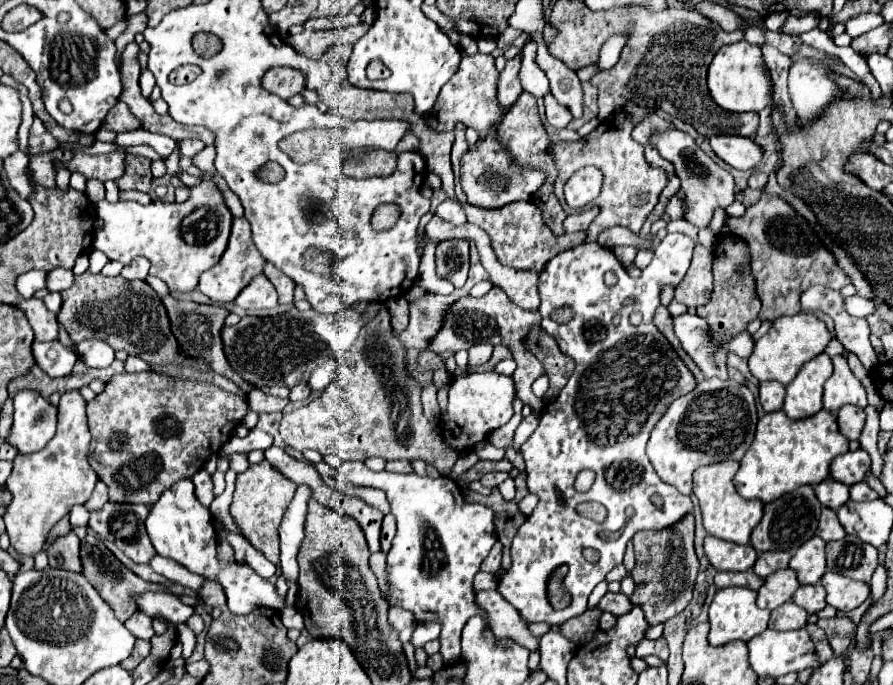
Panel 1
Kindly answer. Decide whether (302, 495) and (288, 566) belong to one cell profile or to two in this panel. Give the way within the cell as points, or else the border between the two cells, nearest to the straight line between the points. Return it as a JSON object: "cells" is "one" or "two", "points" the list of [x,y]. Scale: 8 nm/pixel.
{"cells":"one","points":[[287,565]]}

